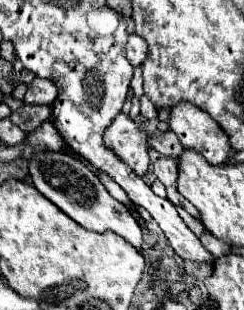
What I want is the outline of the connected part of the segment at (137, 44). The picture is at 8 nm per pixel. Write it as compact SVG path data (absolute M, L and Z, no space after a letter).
M129 35L129 41L127 41L127 59L131 61L133 67L141 65L147 57L147 45L141 37L137 35Z

